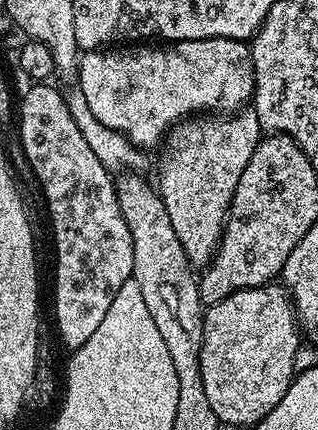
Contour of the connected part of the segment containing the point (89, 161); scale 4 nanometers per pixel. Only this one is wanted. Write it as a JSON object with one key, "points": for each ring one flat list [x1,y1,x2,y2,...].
{"points":[[50,84,31,85,34,87,23,96,22,107,19,105,16,110,16,130,18,128,18,134,22,137,18,138,33,177,38,177,46,206,50,209,54,250,58,253,58,259,54,262,54,326,67,351,73,352,79,350,104,321,108,304,112,304,116,292,120,292,120,284,131,281,134,273,132,232,128,232,128,224,124,224,124,216,120,212,115,179,96,152,88,148,84,132,76,128,67,95,62,95,54,86,46,85]]}

